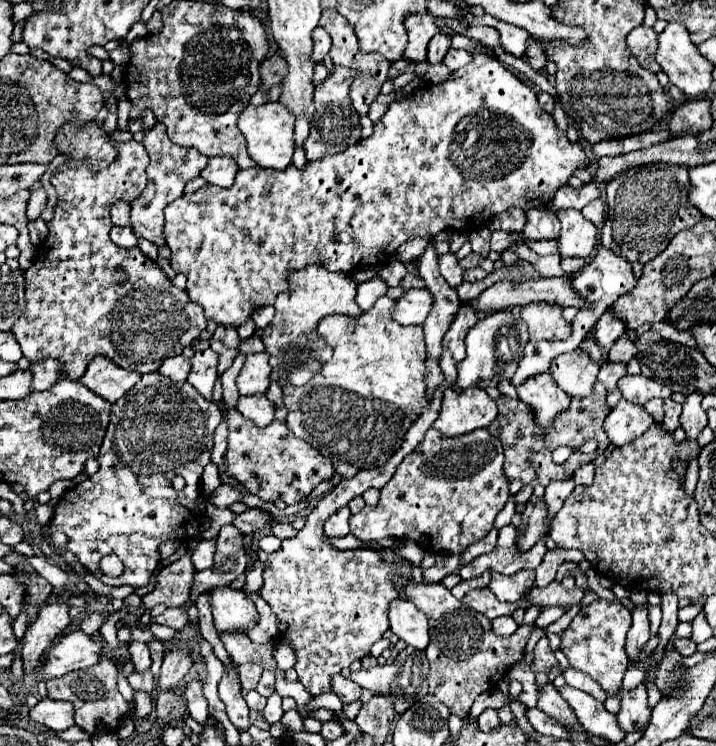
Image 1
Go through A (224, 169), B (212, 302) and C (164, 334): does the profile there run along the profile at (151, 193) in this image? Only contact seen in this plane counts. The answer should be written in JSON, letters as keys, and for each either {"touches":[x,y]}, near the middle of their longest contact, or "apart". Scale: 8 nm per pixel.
{"A":{"touches":[204,167]},"B":{"touches":[164,218]},"C":{"touches":[145,171]}}

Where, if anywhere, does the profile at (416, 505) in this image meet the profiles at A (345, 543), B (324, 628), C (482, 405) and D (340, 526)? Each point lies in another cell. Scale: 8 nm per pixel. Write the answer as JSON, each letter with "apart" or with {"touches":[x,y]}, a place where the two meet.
{"A":{"touches":[356,537]},"B":{"touches":[404,457]},"C":{"touches":[456,436]},"D":{"touches":[349,523]}}

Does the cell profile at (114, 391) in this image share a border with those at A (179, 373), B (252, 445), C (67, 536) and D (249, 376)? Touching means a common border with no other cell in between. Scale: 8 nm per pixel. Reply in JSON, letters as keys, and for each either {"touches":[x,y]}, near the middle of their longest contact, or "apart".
{"A":"apart","B":"apart","C":{"touches":[128,390]},"D":"apart"}

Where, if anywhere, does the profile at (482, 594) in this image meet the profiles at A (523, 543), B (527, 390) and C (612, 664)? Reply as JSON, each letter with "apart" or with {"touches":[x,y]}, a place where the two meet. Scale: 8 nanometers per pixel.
{"A":"apart","B":"apart","C":"apart"}

